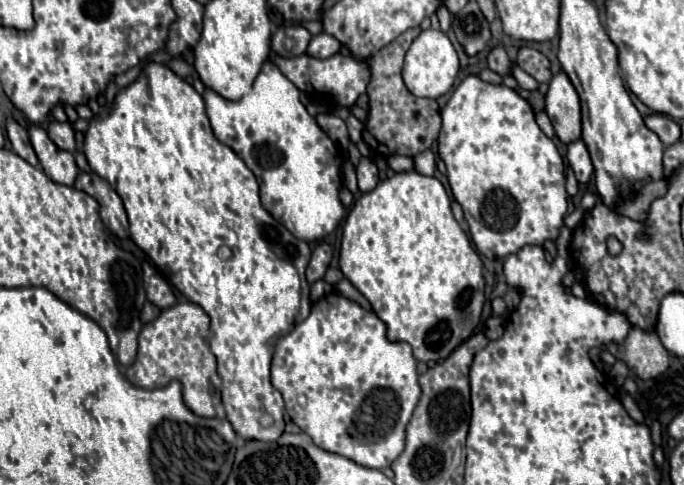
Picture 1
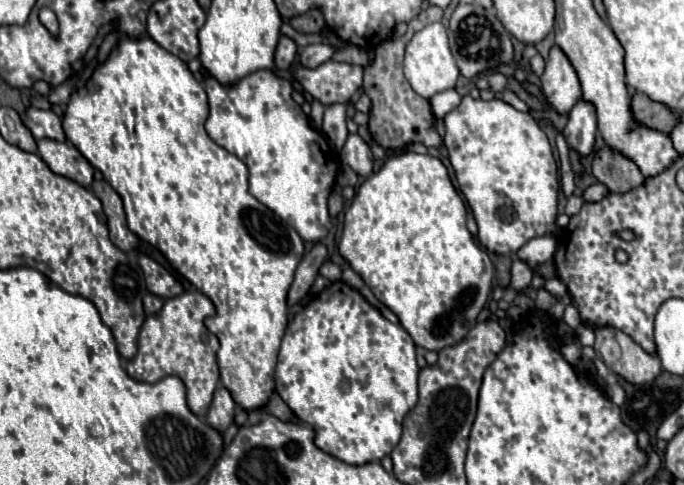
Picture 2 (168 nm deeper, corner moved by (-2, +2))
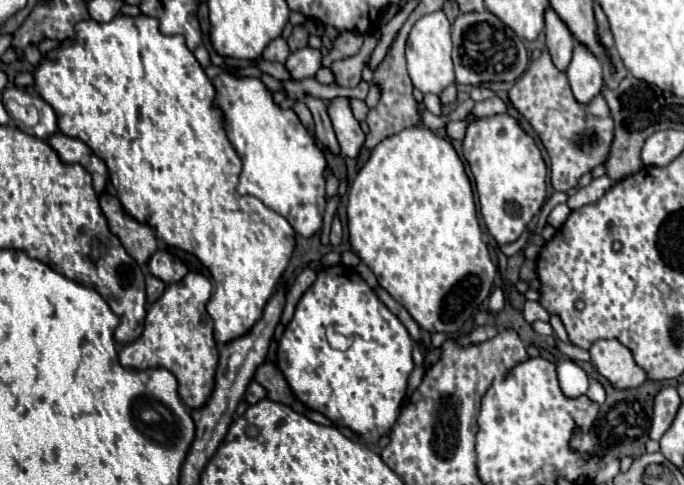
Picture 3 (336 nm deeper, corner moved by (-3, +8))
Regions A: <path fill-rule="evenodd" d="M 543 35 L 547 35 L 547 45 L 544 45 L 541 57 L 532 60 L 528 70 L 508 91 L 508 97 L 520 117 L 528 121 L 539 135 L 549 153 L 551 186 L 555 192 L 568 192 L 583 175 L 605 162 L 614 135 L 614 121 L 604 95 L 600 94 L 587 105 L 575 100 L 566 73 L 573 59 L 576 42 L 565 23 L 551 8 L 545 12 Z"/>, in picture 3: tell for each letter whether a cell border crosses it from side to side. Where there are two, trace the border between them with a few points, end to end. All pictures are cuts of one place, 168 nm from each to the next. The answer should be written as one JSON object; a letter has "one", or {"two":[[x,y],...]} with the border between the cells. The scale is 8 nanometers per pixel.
{"A":{"two":[[544,48],[547,50],[552,64],[565,74]]}}

